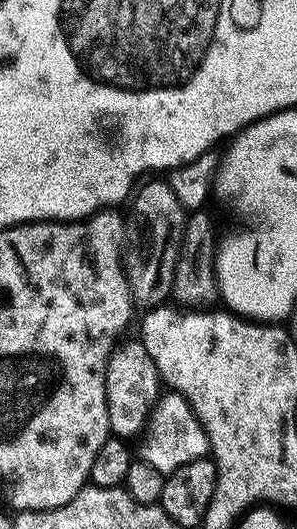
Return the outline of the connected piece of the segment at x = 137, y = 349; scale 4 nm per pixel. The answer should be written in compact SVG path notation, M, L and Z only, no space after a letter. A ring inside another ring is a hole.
M124 340L111 350L105 371L105 395L111 432L116 437L131 439L144 425L152 406L161 396L161 378L153 359L149 359L149 351L145 351L142 340Z

